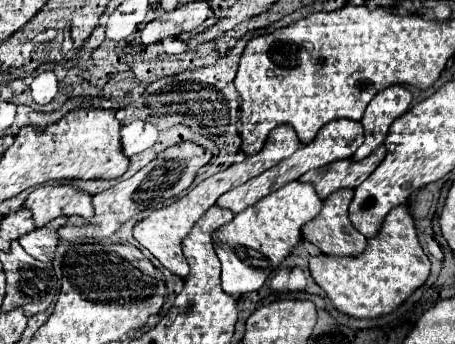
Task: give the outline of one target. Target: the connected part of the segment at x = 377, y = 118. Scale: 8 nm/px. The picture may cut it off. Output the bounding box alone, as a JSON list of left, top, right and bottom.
[353,84,411,160]

